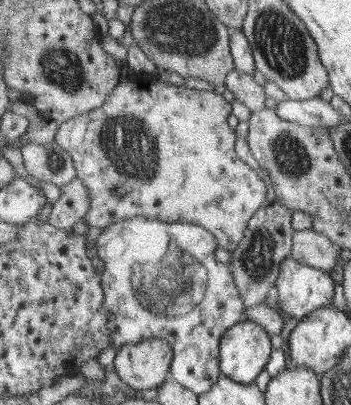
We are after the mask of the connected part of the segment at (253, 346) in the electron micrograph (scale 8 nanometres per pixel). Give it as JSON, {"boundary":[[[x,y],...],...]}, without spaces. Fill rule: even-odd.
{"boundary":[[[250,318],[228,329],[220,345],[223,374],[243,384],[256,381],[273,352],[270,338],[267,330]]]}

